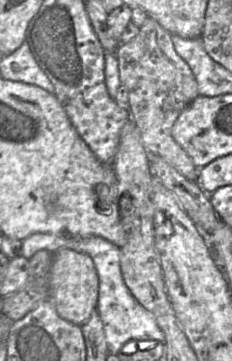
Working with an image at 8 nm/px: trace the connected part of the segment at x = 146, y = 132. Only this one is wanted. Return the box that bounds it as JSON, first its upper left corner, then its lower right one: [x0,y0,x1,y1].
[115,16,199,181]

